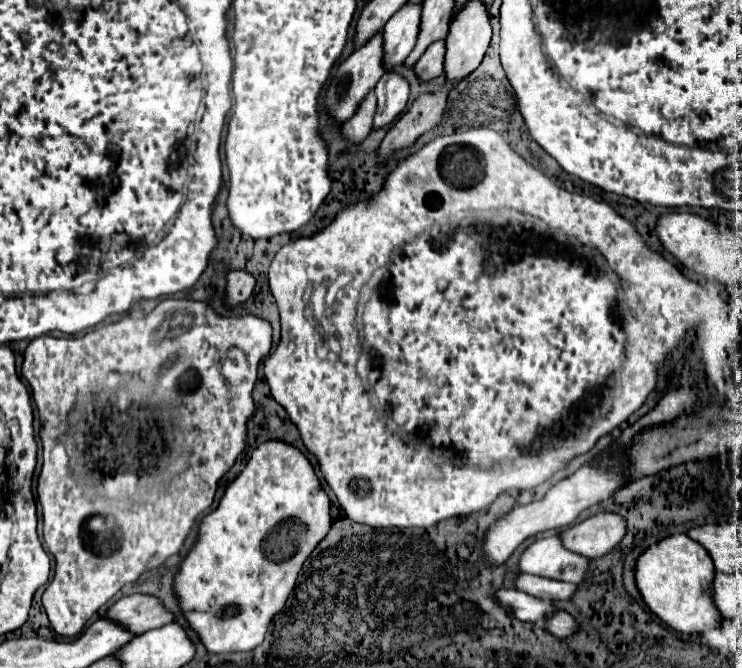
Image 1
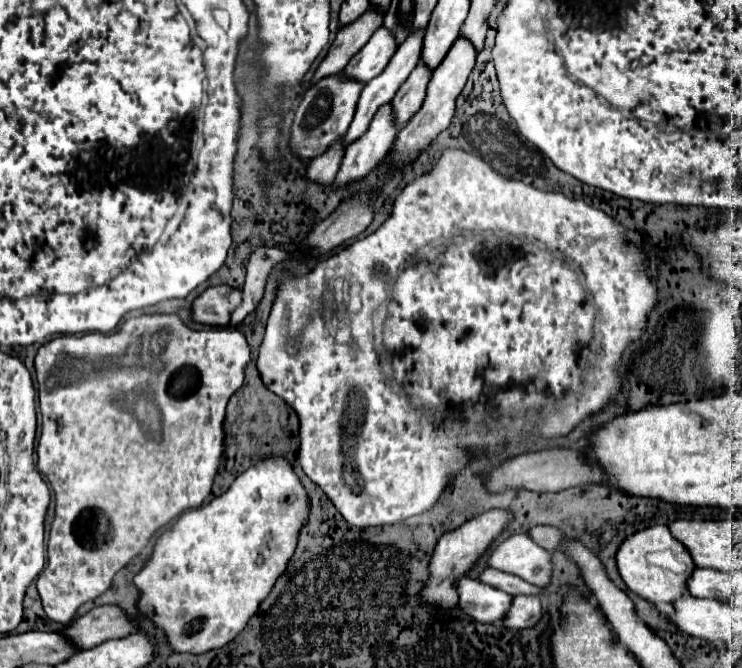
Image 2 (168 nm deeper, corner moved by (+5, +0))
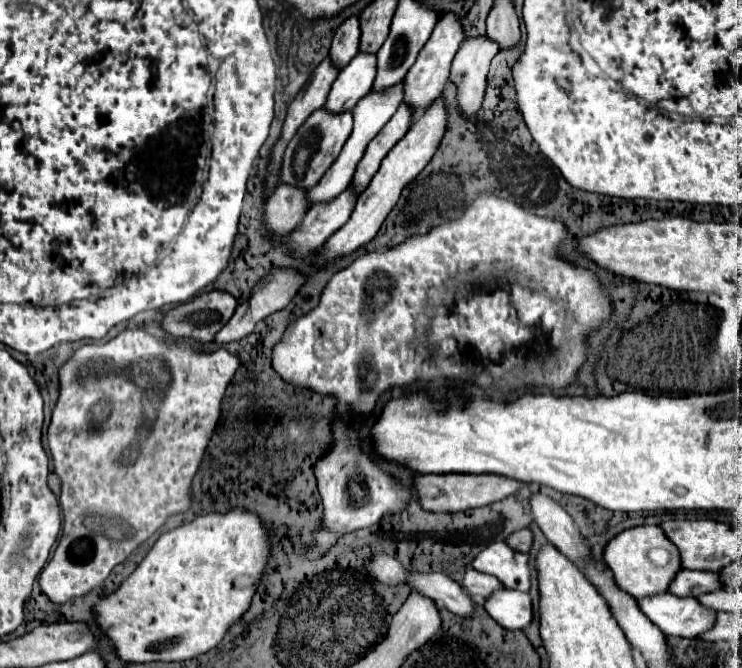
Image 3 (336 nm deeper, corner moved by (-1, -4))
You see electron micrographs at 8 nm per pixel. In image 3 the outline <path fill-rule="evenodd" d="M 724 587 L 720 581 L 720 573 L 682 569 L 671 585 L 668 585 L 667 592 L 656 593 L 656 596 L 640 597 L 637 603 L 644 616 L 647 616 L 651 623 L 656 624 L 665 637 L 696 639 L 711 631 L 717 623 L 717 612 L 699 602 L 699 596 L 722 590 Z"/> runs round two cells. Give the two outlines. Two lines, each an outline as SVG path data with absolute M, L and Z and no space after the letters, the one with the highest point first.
M682 569L671 585L668 585L668 592L679 597L699 598L724 589L720 581L720 573L698 570Z
M667 591L640 597L637 603L644 616L668 638L696 639L711 631L717 623L717 612L697 598L679 597Z

